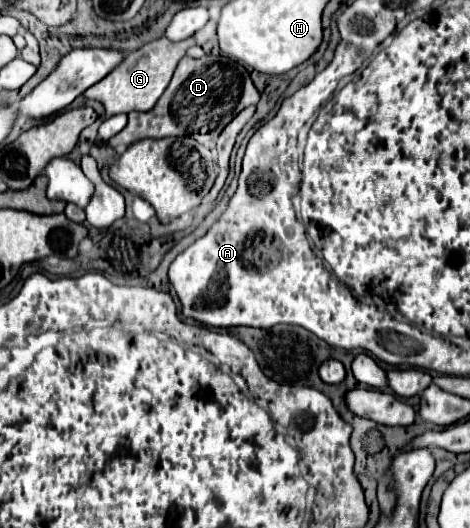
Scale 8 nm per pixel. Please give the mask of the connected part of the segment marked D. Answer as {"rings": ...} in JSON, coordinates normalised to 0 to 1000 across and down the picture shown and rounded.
{"rings":[[[389,108],[368,138],[364,157],[347,172],[343,188],[321,210],[309,214],[274,214],[274,233],[262,248],[253,248],[245,259],[232,263],[232,275],[245,282],[249,275],[274,278],[279,271],[321,259],[389,259],[411,252],[445,252],[457,244],[474,244],[513,206],[526,199],[543,199],[551,191],[551,172],[543,169],[530,138],[517,123],[466,108],[432,108],[432,112],[406,112]]]}

